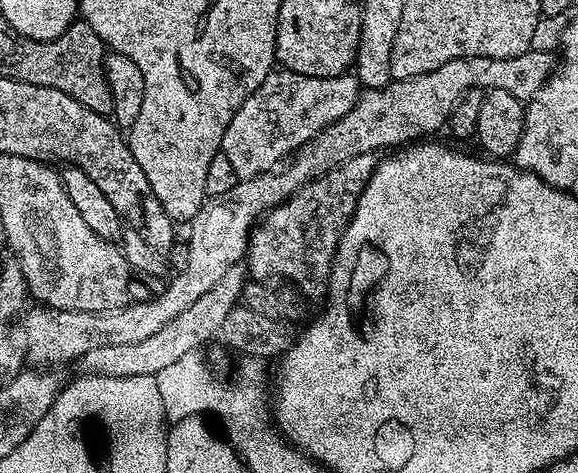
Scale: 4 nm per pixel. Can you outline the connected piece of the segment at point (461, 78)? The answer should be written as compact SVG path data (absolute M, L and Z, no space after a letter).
M531 48L520 56L511 58L461 58L460 60L448 60L448 64L440 64L432 72L424 72L420 76L411 78L399 78L391 81L389 85L382 89L363 89L358 96L358 102L340 120L336 120L328 128L324 128L312 140L308 140L302 145L302 149L297 151L281 168L275 168L261 174L255 178L243 178L228 192L207 197L203 202L200 212L189 223L190 235L188 235L188 268L175 273L171 282L165 283L164 289L157 298L147 302L130 302L120 308L112 308L108 312L80 312L79 310L52 310L40 308L36 313L27 313L26 318L26 339L24 345L30 349L30 355L38 358L47 368L58 368L61 362L77 363L92 348L109 348L115 344L136 344L139 340L144 340L147 336L152 336L168 324L175 316L180 316L184 308L189 308L191 304L196 304L228 268L239 265L245 259L246 245L250 242L250 232L262 215L271 206L279 206L284 200L288 200L302 186L307 186L314 178L324 176L332 168L344 164L361 154L374 154L382 150L385 146L398 148L403 144L413 143L415 140L425 139L427 136L434 136L438 129L447 125L452 108L464 96L464 92L469 90L503 90L512 92L512 96L529 100L536 96L536 92L546 83L556 65L556 58L553 53L545 50Z

